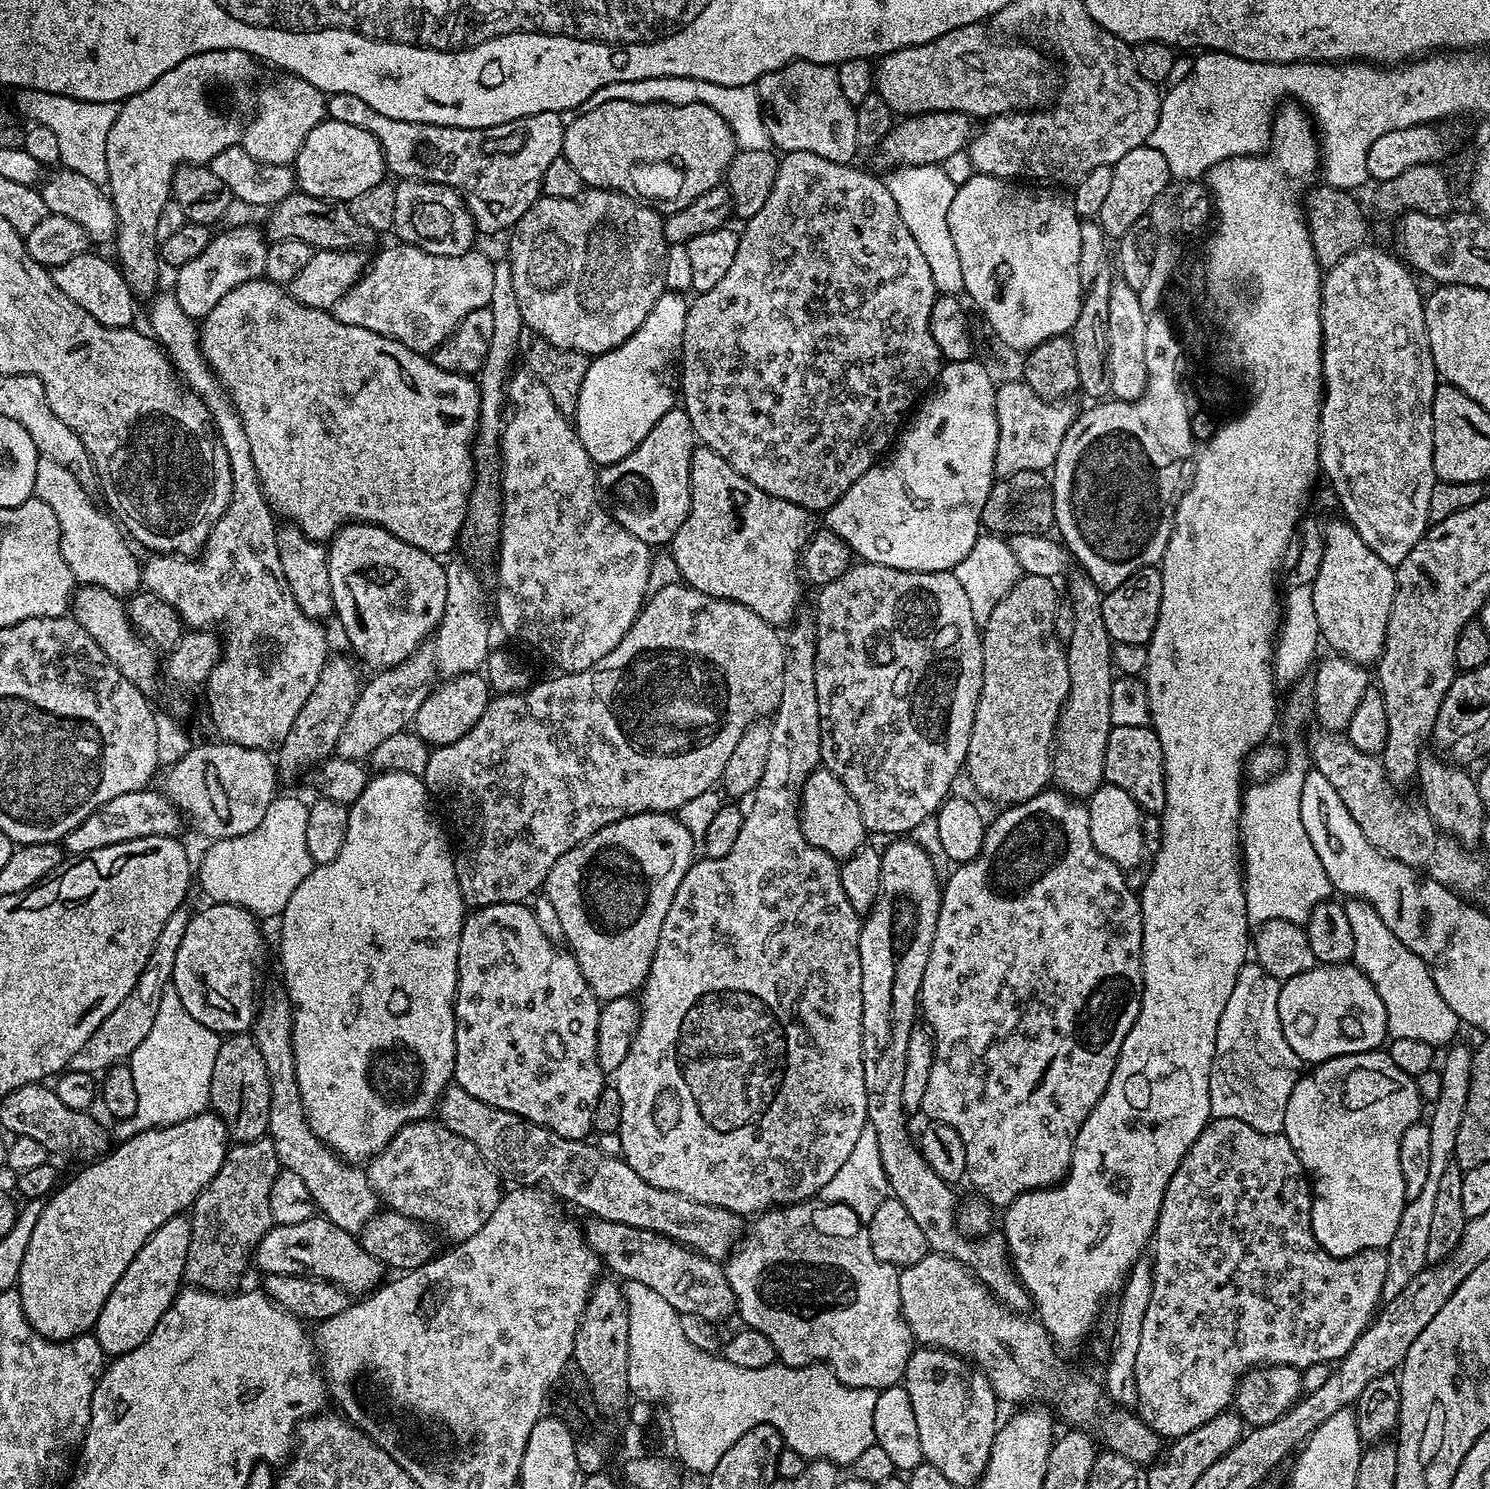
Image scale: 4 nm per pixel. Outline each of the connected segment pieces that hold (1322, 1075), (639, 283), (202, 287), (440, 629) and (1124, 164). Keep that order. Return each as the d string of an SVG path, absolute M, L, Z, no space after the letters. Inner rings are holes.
M1384 1050L1346 1054L1338 1058L1323 1060L1321 1064L1309 1067L1301 1075L1300 1081L1294 1086L1294 1090L1290 1090L1290 1102L1286 1102L1286 1122L1284 1123L1282 1134L1290 1142L1290 1146L1294 1146L1294 1154L1298 1154L1298 1162L1310 1177L1310 1187L1314 1193L1310 1226L1318 1246L1322 1246L1322 1250L1326 1250L1326 1254L1341 1260L1371 1248L1387 1249L1388 1243L1391 1242L1398 1230L1398 1222L1402 1222L1404 1205L1409 1201L1406 1194L1406 1182L1402 1178L1402 1162L1398 1160L1398 1152L1402 1146L1402 1136L1406 1134L1406 1130L1410 1130L1410 1126L1421 1123L1420 1107L1422 1107L1422 1101L1418 1094L1418 1086L1415 1079L1410 1074L1406 1074L1406 1070L1398 1067L1390 1059L1387 1051Z
M588 188L579 192L574 198L550 198L541 195L540 199L522 214L522 218L511 229L510 237L512 241L508 244L506 259L512 263L512 274L514 276L514 294L518 296L518 310L522 310L522 318L525 325L537 332L546 342L550 342L554 347L566 352L583 352L585 356L591 358L600 356L604 352L609 352L618 347L642 322L646 322L646 314L658 302L658 298L665 292L664 287L664 267L666 258L670 251L670 245L664 239L664 216L657 212L655 208L621 192L608 192L605 188Z
M238 226L237 228L225 227L224 232L217 231L212 237L210 246L198 254L198 258L186 262L186 266L175 269L176 285L174 291L178 298L178 306L186 310L191 320L203 320L234 286L242 286L242 282L258 280L264 276L266 266L266 250L269 241L259 227Z
M447 561L444 573L446 574L446 610L442 614L440 624L436 627L434 641L434 663L437 673L441 677L461 676L471 672L480 672L488 663L490 647L488 648L488 620L484 617L484 592L480 589L480 580L474 569L468 566L469 561Z
M1149 143L1130 150L1130 154L1125 154L1120 161L1113 164L1111 170L1114 174L1114 182L1100 211L1098 223L1105 237L1118 238L1126 234L1126 230L1130 230L1134 222L1143 220L1149 215L1151 204L1167 187L1170 177L1166 158L1162 158L1162 154L1158 154L1158 150L1154 150Z

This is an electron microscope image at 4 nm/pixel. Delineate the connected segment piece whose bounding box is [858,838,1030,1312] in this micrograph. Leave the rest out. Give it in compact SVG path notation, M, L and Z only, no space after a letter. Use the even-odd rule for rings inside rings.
M896 838L891 841L892 844L887 849L881 851L882 858L882 882L880 883L880 893L876 895L876 901L871 912L863 917L860 925L860 937L858 938L858 958L862 962L862 1074L866 1074L866 1114L868 1115L867 1127L874 1130L875 1136L878 1137L878 1154L882 1154L882 1170L886 1170L886 1178L891 1195L898 1202L902 1202L902 1206L906 1206L906 1211L910 1213L910 1218L914 1218L914 1223L921 1228L922 1234L926 1234L926 1242L929 1249L934 1252L942 1252L945 1256L952 1256L958 1263L963 1264L973 1276L977 1276L982 1283L996 1295L997 1300L1007 1308L1013 1308L1016 1312L1024 1312L1029 1307L1028 1291L1024 1289L1024 1284L1016 1276L1015 1270L1012 1268L1012 1258L1008 1255L1008 1243L1004 1240L1003 1235L988 1234L983 1238L969 1238L958 1230L958 1201L953 1189L946 1183L941 1176L934 1174L934 1170L924 1160L924 1155L920 1153L919 1147L908 1137L908 1120L910 1114L904 1109L902 1102L902 1085L906 1075L906 1046L910 1042L910 1034L912 1029L918 1024L918 1001L920 999L920 987L922 986L922 974L926 970L926 962L930 958L930 946L934 942L934 930L938 926L938 910L940 909L940 894L942 891L941 877L936 877L937 861L926 851L922 845L917 844L911 838Z

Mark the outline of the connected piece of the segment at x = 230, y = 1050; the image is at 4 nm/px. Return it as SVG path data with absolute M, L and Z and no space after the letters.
M232 1034L221 1039L210 1080L209 1098L211 1111L222 1118L235 1143L265 1139L270 1122L270 1078L266 1074L266 1062L251 1034Z

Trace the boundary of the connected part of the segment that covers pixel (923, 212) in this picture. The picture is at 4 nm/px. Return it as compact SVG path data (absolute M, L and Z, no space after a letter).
M935 164L900 166L889 171L887 175L886 183L890 194L894 194L894 202L898 202L898 214L902 214L906 230L914 234L914 242L918 242L918 250L922 250L930 266L930 275L934 278L937 293L960 296L964 292L962 262L958 262L958 249L954 247L954 238L950 238L948 225L950 202L954 202L956 185L943 169Z

